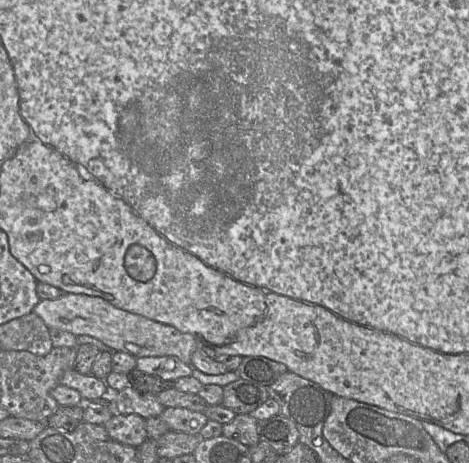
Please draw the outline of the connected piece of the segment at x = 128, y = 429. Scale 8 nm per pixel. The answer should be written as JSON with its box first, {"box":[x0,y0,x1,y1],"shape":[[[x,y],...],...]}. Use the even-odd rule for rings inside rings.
{"box":[104,414,148,447],"shape":[[[114,414],[104,427],[113,440],[132,447],[148,439],[146,420],[137,414]]]}

